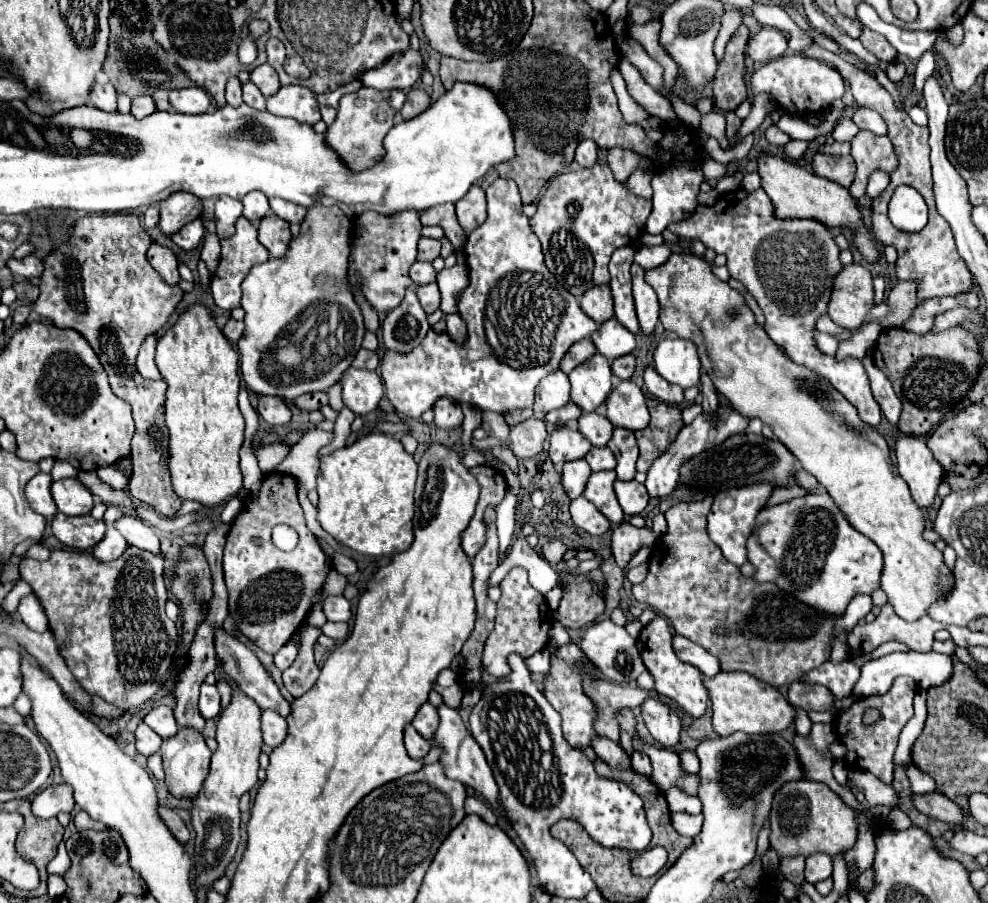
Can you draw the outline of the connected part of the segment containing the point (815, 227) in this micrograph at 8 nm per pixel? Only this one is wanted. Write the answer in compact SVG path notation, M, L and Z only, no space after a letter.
M742 189L732 191L716 201L714 207L698 207L688 221L668 225L668 231L680 237L680 247L688 251L688 241L698 239L708 249L724 253L728 257L728 271L738 279L746 291L756 299L766 323L764 329L770 339L792 359L804 367L810 367L818 375L826 377L852 405L856 405L860 418L876 428L881 421L881 409L875 401L862 361L846 357L838 361L834 355L826 355L816 347L814 333L818 317L828 313L830 291L834 277L842 271L840 247L834 241L834 233L814 219L778 219L774 205L762 189L746 193Z

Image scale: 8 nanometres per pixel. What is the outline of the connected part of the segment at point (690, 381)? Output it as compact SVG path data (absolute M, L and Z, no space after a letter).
M664 339L654 351L654 369L668 383L676 383L684 389L700 385L700 359L692 341Z

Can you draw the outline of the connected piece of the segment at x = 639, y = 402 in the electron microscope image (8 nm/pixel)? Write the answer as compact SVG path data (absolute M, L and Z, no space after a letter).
M622 381L616 389L606 397L608 413L606 417L614 427L622 427L628 431L638 431L648 425L650 415L646 409L646 397L638 385L632 381Z

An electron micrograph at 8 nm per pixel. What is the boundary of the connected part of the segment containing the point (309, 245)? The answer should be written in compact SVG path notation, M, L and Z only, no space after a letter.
M316 205L316 209L308 209L306 219L300 227L300 235L290 241L290 251L280 259L268 259L266 263L254 265L248 277L242 283L242 307L246 311L244 323L244 335L238 341L238 353L240 353L240 369L242 377L248 385L248 389L260 393L260 395L278 395L286 399L294 399L308 391L328 391L332 385L274 385L274 379L260 375L260 355L272 345L280 331L292 323L308 305L316 301L326 303L340 303L346 307L352 315L352 321L358 325L358 341L356 349L360 349L362 337L364 337L364 321L362 313L348 291L348 255L350 255L350 219L340 213L336 207L322 207Z

